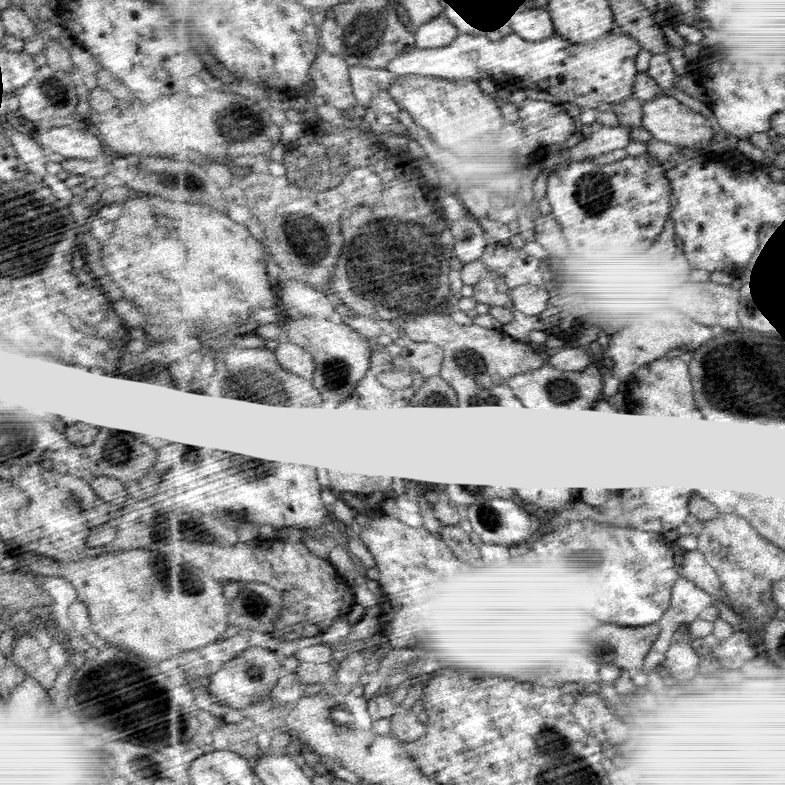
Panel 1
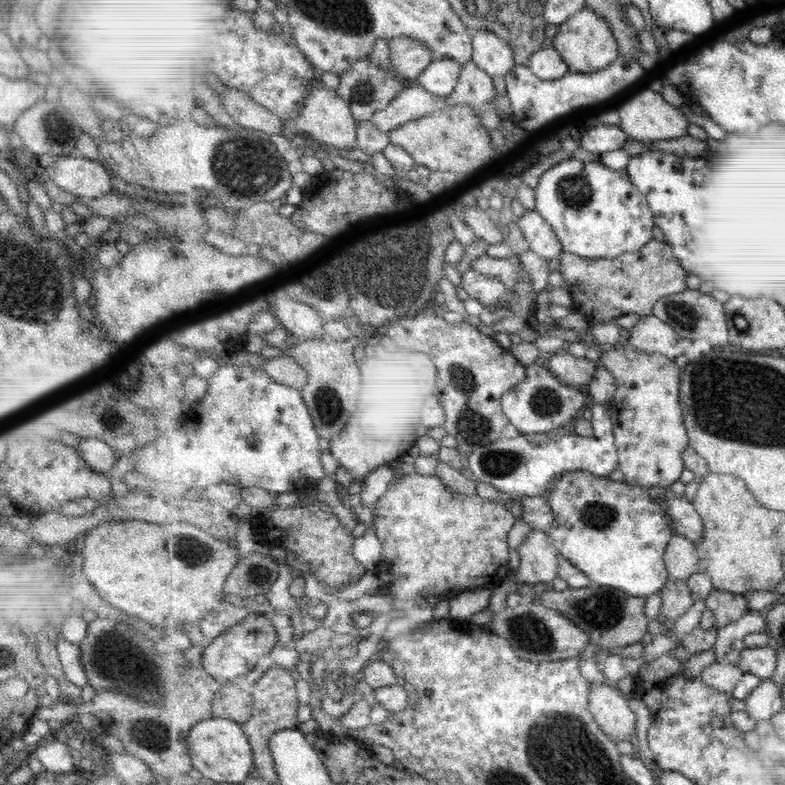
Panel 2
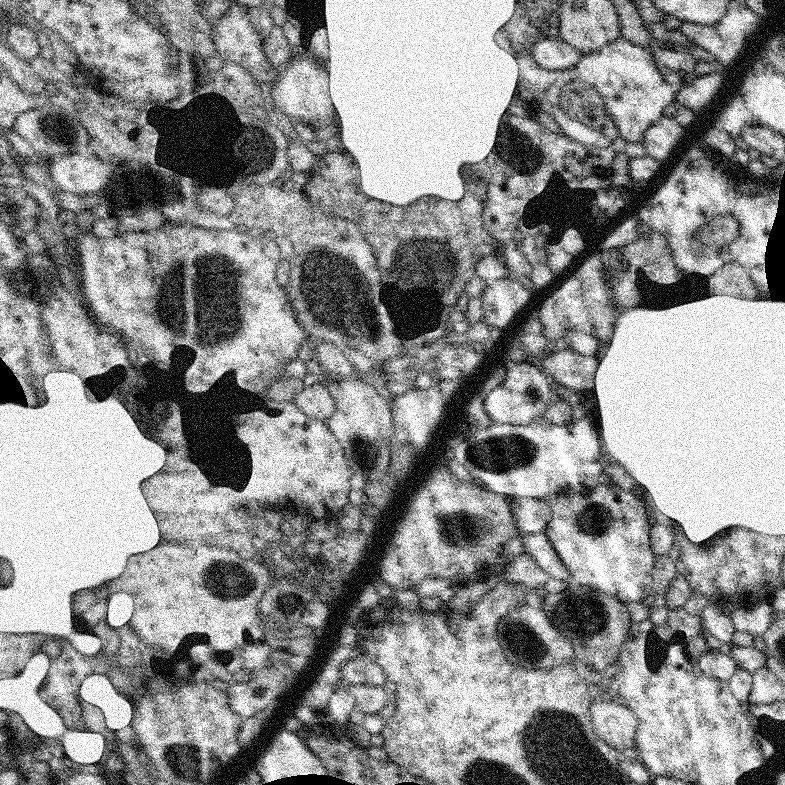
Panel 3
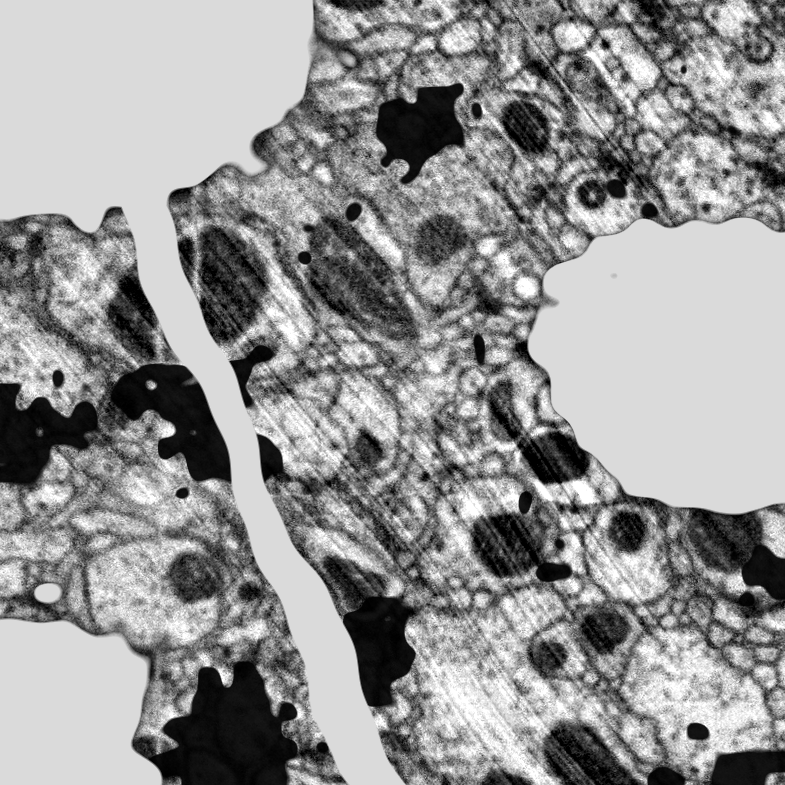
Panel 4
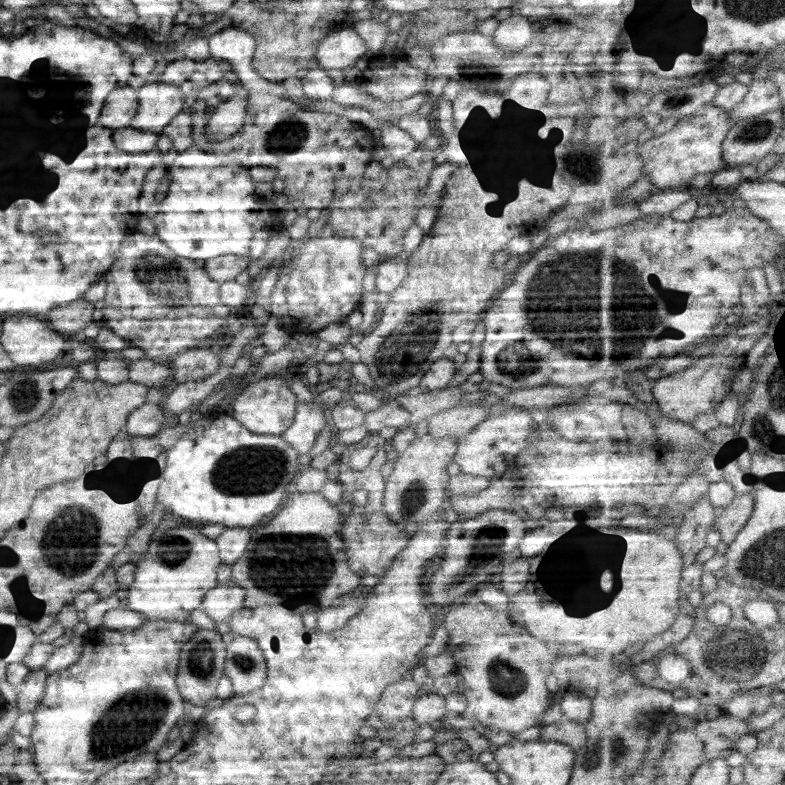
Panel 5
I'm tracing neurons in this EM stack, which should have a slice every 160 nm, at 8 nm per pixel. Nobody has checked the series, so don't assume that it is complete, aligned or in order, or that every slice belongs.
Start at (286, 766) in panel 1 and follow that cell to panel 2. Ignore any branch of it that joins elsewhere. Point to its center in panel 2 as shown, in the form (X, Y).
(304, 776)

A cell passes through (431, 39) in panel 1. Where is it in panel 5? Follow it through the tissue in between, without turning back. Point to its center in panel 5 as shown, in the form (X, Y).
(339, 51)

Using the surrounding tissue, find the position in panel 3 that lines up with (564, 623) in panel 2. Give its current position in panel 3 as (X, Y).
(556, 621)

